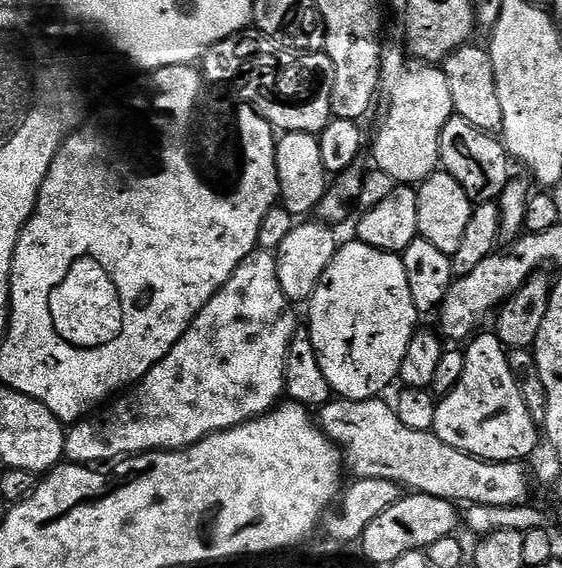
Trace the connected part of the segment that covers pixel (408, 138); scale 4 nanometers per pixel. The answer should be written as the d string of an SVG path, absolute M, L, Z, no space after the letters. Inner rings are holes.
M389 43L380 55L379 95L388 103L388 109L385 110L384 117L376 128L376 137L373 140L371 137L370 152L372 148L372 156L376 159L375 167L381 172L390 174L390 178L397 185L419 186L430 173L440 168L442 126L446 126L448 119L454 115L450 85L446 82L443 67L433 66L427 62L409 62L406 59L405 49L397 44Z

